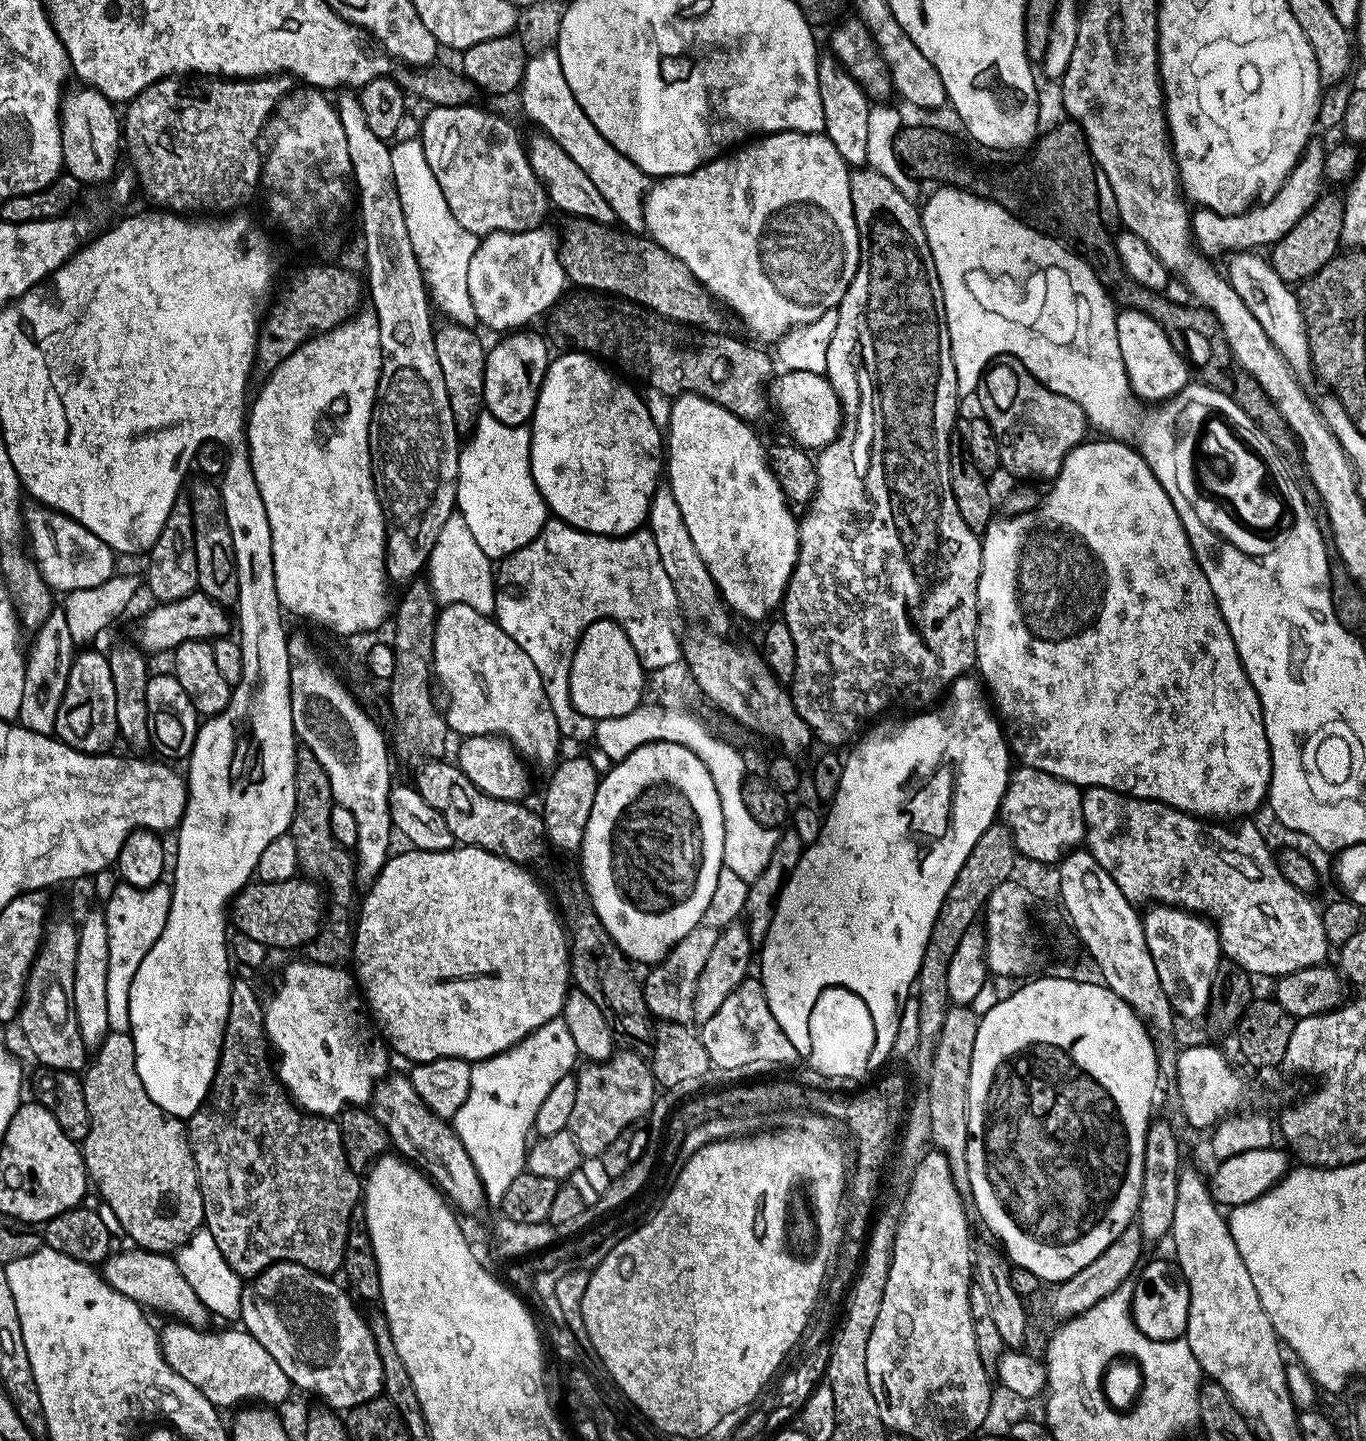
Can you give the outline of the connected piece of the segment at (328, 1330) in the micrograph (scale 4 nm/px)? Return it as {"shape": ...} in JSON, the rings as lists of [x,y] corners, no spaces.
{"shape":[[[272,1264],[265,1272],[260,1272],[245,1283],[239,1323],[243,1331],[249,1332],[255,1340],[262,1342],[262,1346],[266,1346],[270,1358],[282,1366],[286,1378],[299,1391],[301,1388],[304,1392],[317,1392],[329,1409],[351,1410],[381,1395],[384,1387],[382,1358],[374,1342],[371,1323],[366,1316],[364,1320],[363,1314],[356,1309],[357,1301],[334,1281],[301,1264]]]}

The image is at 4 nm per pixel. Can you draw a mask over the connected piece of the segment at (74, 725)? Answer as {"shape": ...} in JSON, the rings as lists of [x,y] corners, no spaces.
{"shape":[[[80,650],[75,653],[66,681],[65,694],[62,695],[61,705],[58,706],[54,735],[66,746],[79,752],[104,754],[111,749],[108,747],[118,740],[118,713],[114,707],[114,674],[110,674],[110,662],[103,651],[101,653],[88,651],[92,650]]]}

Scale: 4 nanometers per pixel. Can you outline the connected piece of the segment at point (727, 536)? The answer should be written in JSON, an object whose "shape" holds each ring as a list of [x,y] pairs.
{"shape":[[[685,392],[672,400],[670,410],[670,422],[666,429],[666,486],[674,494],[674,502],[678,502],[678,510],[682,510],[682,518],[686,521],[686,530],[690,530],[690,539],[702,554],[702,562],[706,562],[706,570],[710,570],[710,578],[714,578],[716,588],[721,597],[733,613],[745,616],[748,620],[767,621],[772,611],[779,609],[784,602],[784,592],[788,589],[788,583],[792,577],[794,566],[798,562],[800,553],[800,526],[797,513],[792,513],[789,501],[784,499],[784,491],[778,482],[778,478],[772,473],[772,466],[768,463],[768,452],[760,445],[756,432],[749,421],[738,418],[730,410],[702,398],[698,394]]]}

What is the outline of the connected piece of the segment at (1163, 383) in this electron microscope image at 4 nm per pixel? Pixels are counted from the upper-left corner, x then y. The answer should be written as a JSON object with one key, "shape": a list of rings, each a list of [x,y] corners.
{"shape":[[[1124,308],[1116,313],[1118,330],[1118,350],[1122,350],[1122,362],[1126,366],[1128,381],[1133,393],[1141,401],[1165,402],[1179,394],[1190,383],[1188,370],[1190,364],[1175,348],[1166,334],[1166,330],[1154,318],[1137,308]]]}

